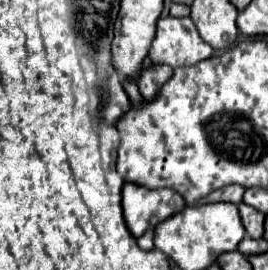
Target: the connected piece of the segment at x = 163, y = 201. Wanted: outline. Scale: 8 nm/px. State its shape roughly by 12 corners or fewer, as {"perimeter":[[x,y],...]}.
{"perimeter":[[123,186],[125,222],[135,238],[185,208],[171,188]]}

